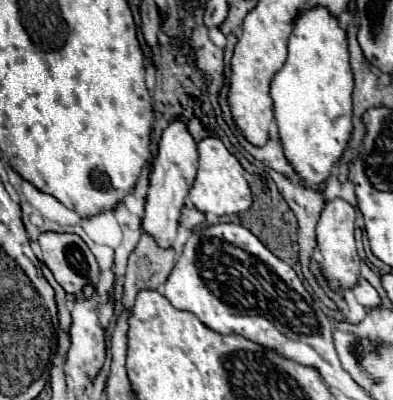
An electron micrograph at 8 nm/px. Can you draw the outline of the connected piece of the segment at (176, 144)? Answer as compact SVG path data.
M176 117L162 133L158 143L158 155L154 159L148 195L146 195L146 213L142 219L142 227L150 233L160 247L172 247L176 239L176 227L180 221L180 209L186 203L186 195L194 183L198 169L198 145L192 133L186 129L186 123Z

